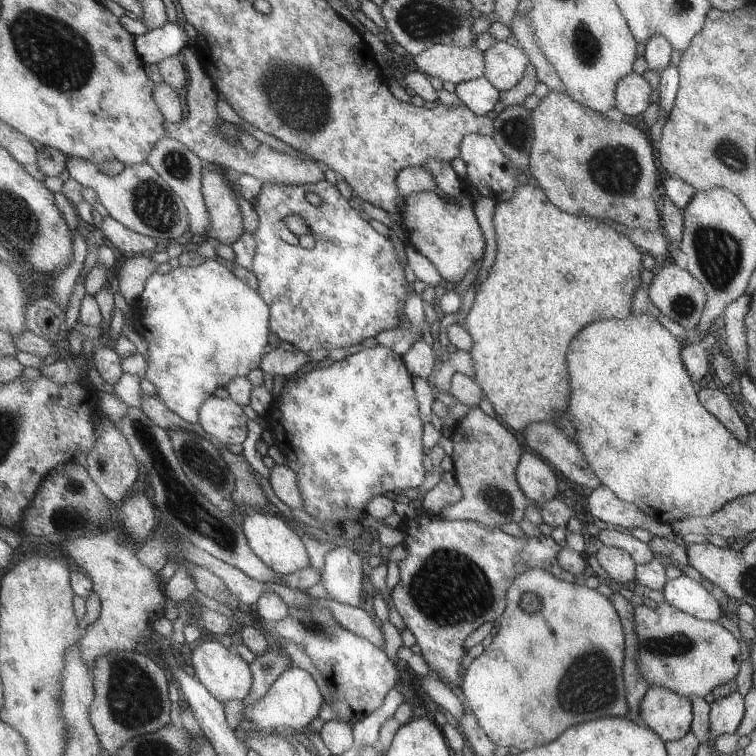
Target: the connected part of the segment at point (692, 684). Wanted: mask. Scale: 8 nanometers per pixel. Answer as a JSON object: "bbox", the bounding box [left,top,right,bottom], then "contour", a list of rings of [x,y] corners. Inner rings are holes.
{"bbox":[633,601,740,698],"contour":[[[667,601],[656,607],[636,606],[633,626],[637,639],[635,662],[640,678],[650,687],[661,687],[684,697],[707,698],[718,687],[732,680],[740,668],[740,644],[722,623],[704,621],[671,606]]]}

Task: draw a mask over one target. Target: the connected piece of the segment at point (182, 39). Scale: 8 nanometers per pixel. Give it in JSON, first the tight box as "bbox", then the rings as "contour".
{"bbox":[134,20,191,64],"contour":[[[170,20],[160,29],[150,29],[147,34],[134,38],[136,52],[147,64],[158,64],[166,57],[180,55],[181,49],[187,45],[191,45],[188,32],[182,24]]]}

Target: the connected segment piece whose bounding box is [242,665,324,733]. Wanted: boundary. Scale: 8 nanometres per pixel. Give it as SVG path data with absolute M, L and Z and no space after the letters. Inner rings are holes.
M290 666L272 684L268 693L254 703L244 703L244 718L256 724L263 733L277 729L279 726L301 731L307 728L321 711L324 700L312 676L296 666Z

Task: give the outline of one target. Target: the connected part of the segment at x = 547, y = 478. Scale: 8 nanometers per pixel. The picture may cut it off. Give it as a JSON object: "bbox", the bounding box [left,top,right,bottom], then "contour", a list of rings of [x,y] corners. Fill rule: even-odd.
{"bbox":[517,452,561,504],"contour":[[[526,452],[520,460],[517,476],[518,483],[526,497],[535,504],[542,504],[561,496],[554,470],[536,454]]]}

